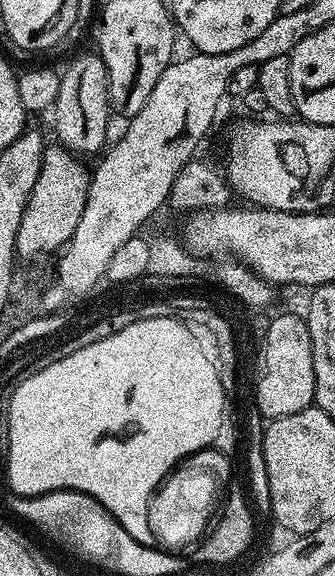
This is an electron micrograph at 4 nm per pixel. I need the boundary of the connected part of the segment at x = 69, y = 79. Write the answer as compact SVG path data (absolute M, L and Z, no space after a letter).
M97 54L79 55L67 71L62 72L61 93L53 108L55 131L59 134L58 142L74 155L88 157L98 156L108 146L107 122L113 119L111 98L109 97L109 73L105 61Z

